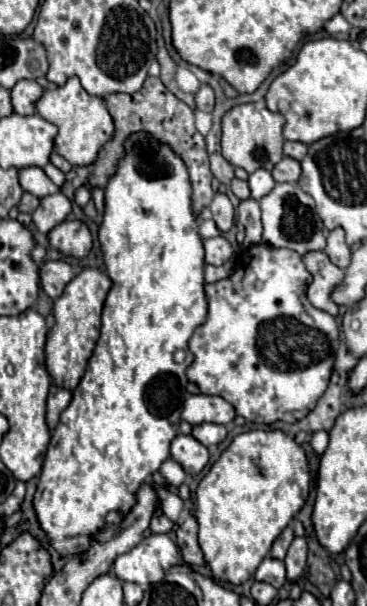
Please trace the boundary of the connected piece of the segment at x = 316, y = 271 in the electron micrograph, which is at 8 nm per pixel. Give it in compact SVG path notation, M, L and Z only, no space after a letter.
M314 251L310 255L304 255L306 269L312 273L314 281L308 287L308 299L314 307L338 317L338 305L332 301L332 291L342 283L344 271L338 269L326 253Z

